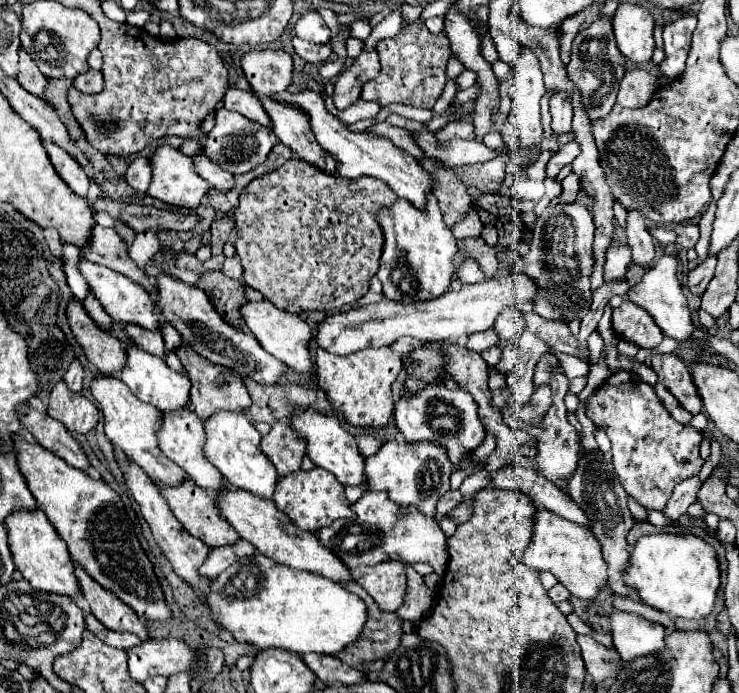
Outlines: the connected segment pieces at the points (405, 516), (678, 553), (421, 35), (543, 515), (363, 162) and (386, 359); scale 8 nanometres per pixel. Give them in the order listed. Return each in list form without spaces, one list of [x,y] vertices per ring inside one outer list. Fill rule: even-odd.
[[[365,493],[355,503],[355,513],[359,519],[353,521],[361,531],[355,535],[345,533],[344,520],[334,521],[331,527],[319,531],[319,541],[331,553],[335,553],[349,569],[357,565],[377,565],[389,559],[403,561],[403,563],[429,563],[437,575],[445,573],[447,553],[445,553],[445,535],[435,519],[427,519],[417,509],[409,509],[409,513],[401,513],[399,507],[387,497],[387,493]],[[339,537],[339,539],[334,539]],[[343,537],[343,539],[341,539]]]
[[[653,533],[639,537],[631,549],[623,583],[631,587],[639,599],[667,615],[681,619],[701,619],[711,613],[719,589],[719,561],[715,549],[695,535]]]
[[[417,21],[413,25],[403,25],[401,35],[379,41],[375,49],[379,53],[381,71],[373,81],[363,85],[361,97],[365,101],[375,101],[381,107],[391,103],[403,103],[427,109],[435,105],[437,97],[441,95],[447,83],[445,67],[451,57],[451,47],[445,33],[431,35],[429,29],[425,29],[421,21]]]
[[[547,509],[535,511],[535,525],[531,543],[523,553],[515,553],[509,561],[511,565],[527,565],[535,571],[549,571],[555,579],[569,589],[569,593],[577,599],[595,599],[601,587],[607,585],[607,563],[601,553],[599,541],[591,535],[583,525],[571,523]]]
[[[287,91],[287,93],[277,93],[275,99],[277,101],[287,101],[291,105],[299,105],[299,109],[303,109],[311,117],[311,127],[313,127],[313,133],[315,133],[317,141],[323,149],[327,149],[327,153],[331,153],[331,157],[335,157],[337,173],[341,177],[347,177],[347,179],[359,179],[363,175],[377,177],[383,183],[387,183],[389,189],[397,197],[407,199],[417,209],[425,207],[427,193],[431,191],[429,173],[421,169],[417,159],[413,159],[409,153],[401,151],[401,149],[397,149],[387,137],[381,137],[381,135],[375,135],[375,133],[369,133],[369,131],[351,131],[341,119],[337,119],[335,115],[331,115],[325,109],[325,103],[323,103],[321,95],[315,93],[315,91],[299,91],[299,93]]]
[[[391,347],[363,349],[343,357],[317,349],[315,365],[317,387],[325,393],[333,411],[341,413],[349,425],[381,429],[389,423],[393,413],[393,385],[403,369],[401,355],[393,353]]]

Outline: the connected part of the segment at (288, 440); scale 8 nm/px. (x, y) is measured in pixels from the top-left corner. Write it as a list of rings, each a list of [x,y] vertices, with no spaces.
[[[277,423],[267,435],[261,437],[261,451],[275,465],[277,475],[283,477],[301,469],[305,441],[295,435],[289,423]]]

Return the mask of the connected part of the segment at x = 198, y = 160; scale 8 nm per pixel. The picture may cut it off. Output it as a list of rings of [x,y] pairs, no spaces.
[[[199,151],[195,157],[193,157],[193,163],[195,163],[195,169],[197,173],[213,187],[217,189],[219,193],[229,193],[235,189],[235,179],[231,173],[223,171],[221,167],[217,167],[203,151]]]

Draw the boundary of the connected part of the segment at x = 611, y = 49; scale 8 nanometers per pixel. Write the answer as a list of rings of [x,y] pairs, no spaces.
[[[597,19],[595,23],[591,23],[591,27],[577,33],[571,47],[571,61],[565,69],[567,69],[567,77],[581,93],[581,101],[583,101],[583,109],[587,109],[587,117],[591,117],[591,121],[605,117],[615,105],[619,81],[625,75],[625,57],[619,53],[615,45],[611,19]]]

